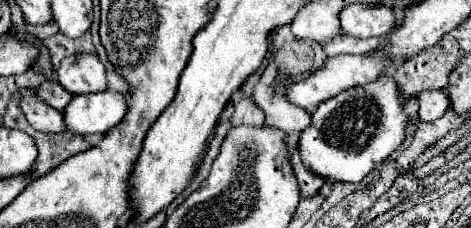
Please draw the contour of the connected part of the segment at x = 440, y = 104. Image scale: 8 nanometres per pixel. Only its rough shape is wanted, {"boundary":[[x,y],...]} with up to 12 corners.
{"boundary":[[444,90],[422,92],[420,120],[440,118],[448,106]]}

